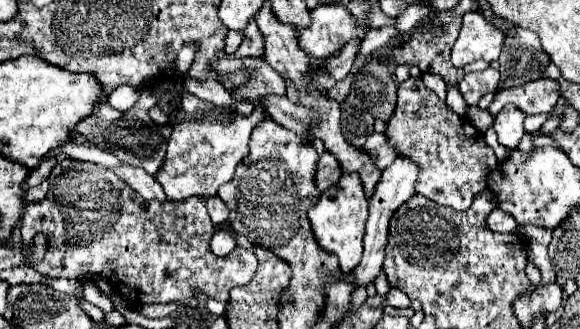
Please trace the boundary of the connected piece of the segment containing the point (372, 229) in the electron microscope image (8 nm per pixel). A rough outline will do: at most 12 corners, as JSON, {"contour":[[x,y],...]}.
{"contour":[[398,156],[368,198],[364,256],[354,286],[382,272],[388,222],[412,194],[418,164]]}

